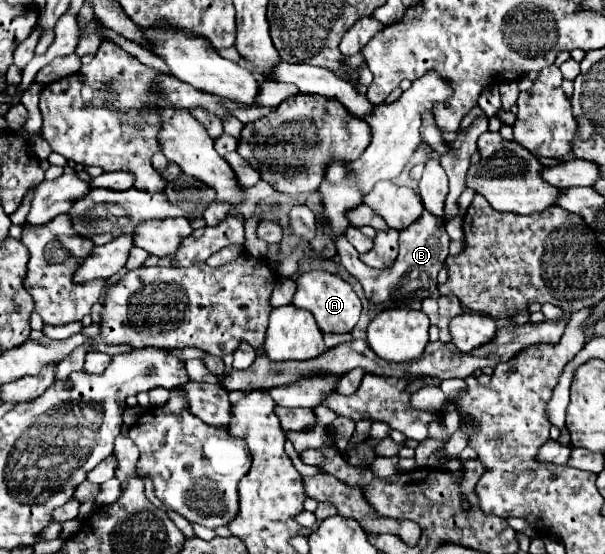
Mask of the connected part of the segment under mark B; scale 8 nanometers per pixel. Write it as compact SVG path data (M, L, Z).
M428 210L422 212L420 222L414 222L412 226L408 226L400 232L398 258L394 260L392 266L388 266L384 270L364 266L364 262L360 262L360 258L358 258L356 248L344 236L336 236L334 244L338 250L340 264L362 282L366 298L372 304L384 306L384 304L398 304L398 302L424 300L424 298L438 298L440 296L436 276L438 276L438 270L444 266L444 260L448 256L450 236L446 234L442 222L434 214L428 214Z

